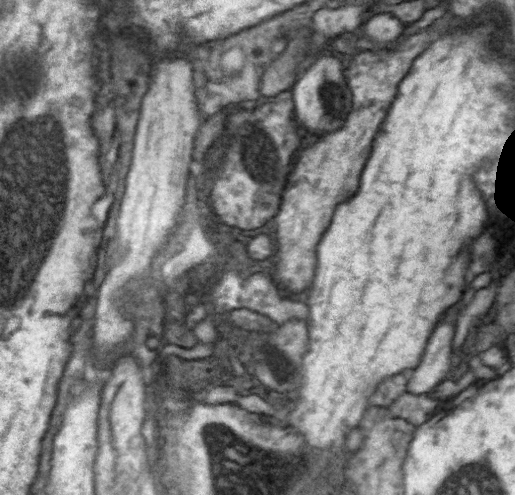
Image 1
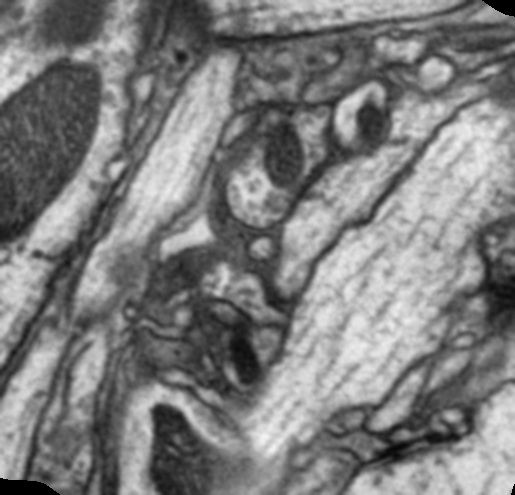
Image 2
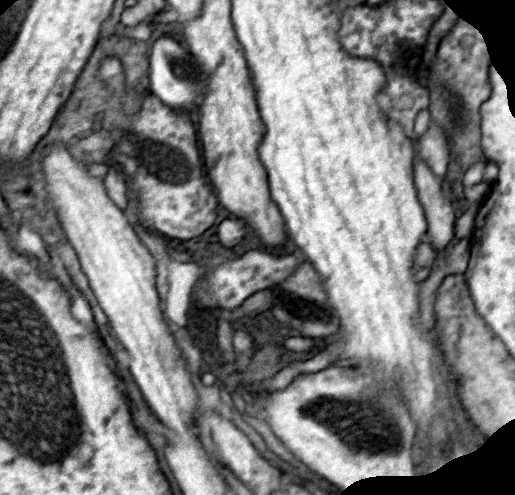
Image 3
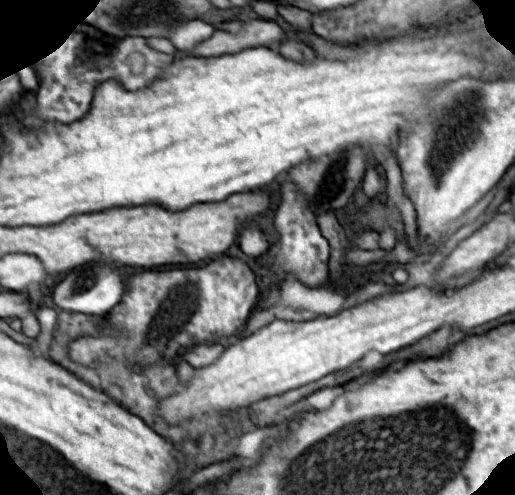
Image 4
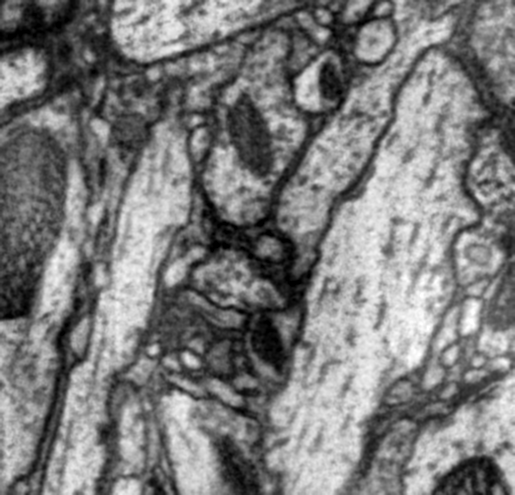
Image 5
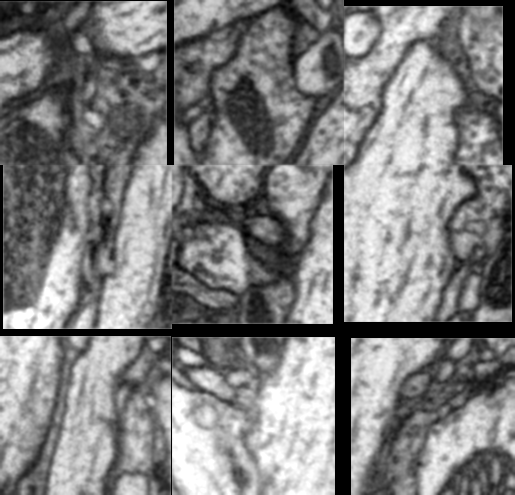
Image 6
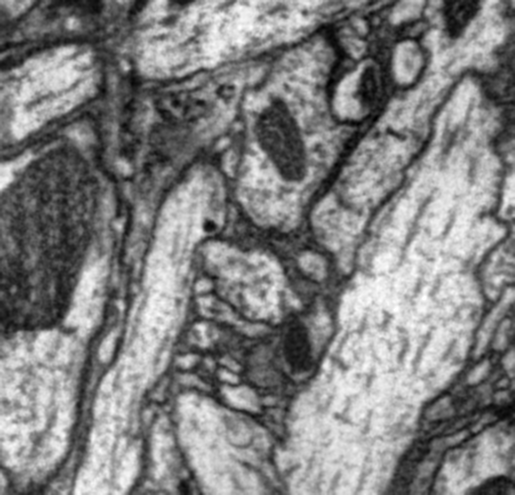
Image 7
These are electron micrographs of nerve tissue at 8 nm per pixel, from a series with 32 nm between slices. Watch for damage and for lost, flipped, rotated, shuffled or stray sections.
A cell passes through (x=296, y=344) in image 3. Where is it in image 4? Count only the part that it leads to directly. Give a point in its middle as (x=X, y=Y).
(x=373, y=184)

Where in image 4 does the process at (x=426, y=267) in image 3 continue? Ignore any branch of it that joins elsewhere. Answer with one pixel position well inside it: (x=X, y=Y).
(x=296, y=49)

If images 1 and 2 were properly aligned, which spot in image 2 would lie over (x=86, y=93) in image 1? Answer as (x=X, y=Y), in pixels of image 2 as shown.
(x=134, y=52)

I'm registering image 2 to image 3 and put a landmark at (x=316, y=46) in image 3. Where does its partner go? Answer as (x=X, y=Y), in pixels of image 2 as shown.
(x=465, y=213)

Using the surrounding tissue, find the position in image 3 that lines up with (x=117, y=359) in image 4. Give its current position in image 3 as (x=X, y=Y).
(x=104, y=104)

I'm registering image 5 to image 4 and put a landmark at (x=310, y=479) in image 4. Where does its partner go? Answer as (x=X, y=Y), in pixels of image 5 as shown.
(x=38, y=157)

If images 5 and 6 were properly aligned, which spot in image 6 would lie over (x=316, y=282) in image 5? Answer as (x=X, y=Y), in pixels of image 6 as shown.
(x=308, y=261)

